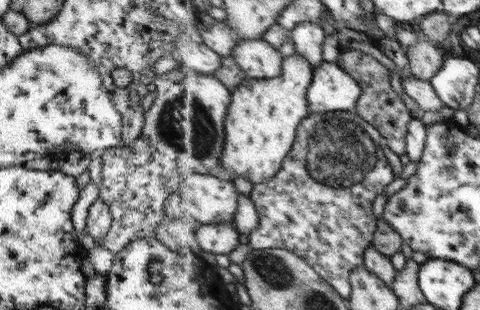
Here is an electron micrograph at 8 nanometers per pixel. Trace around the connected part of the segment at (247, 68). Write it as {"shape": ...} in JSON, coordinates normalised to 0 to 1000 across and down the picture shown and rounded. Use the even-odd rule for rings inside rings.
{"shape":[[[550,123],[504,129],[485,181],[517,252],[567,255],[592,229],[594,181]]]}

